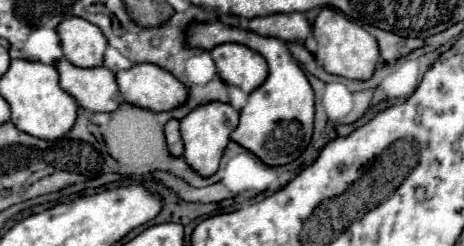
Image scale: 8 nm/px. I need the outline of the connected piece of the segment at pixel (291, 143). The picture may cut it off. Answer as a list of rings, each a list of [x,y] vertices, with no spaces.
[[[190,21],[184,27],[184,37],[186,37],[186,47],[190,49],[212,51],[222,43],[240,43],[250,47],[252,51],[258,51],[268,61],[270,67],[268,79],[250,93],[248,103],[240,111],[240,125],[232,131],[230,139],[248,149],[250,153],[254,153],[264,165],[270,167],[286,165],[298,159],[308,147],[314,129],[314,93],[304,71],[290,55],[286,43],[276,37],[260,37],[258,33],[224,25],[222,21],[214,23]]]

